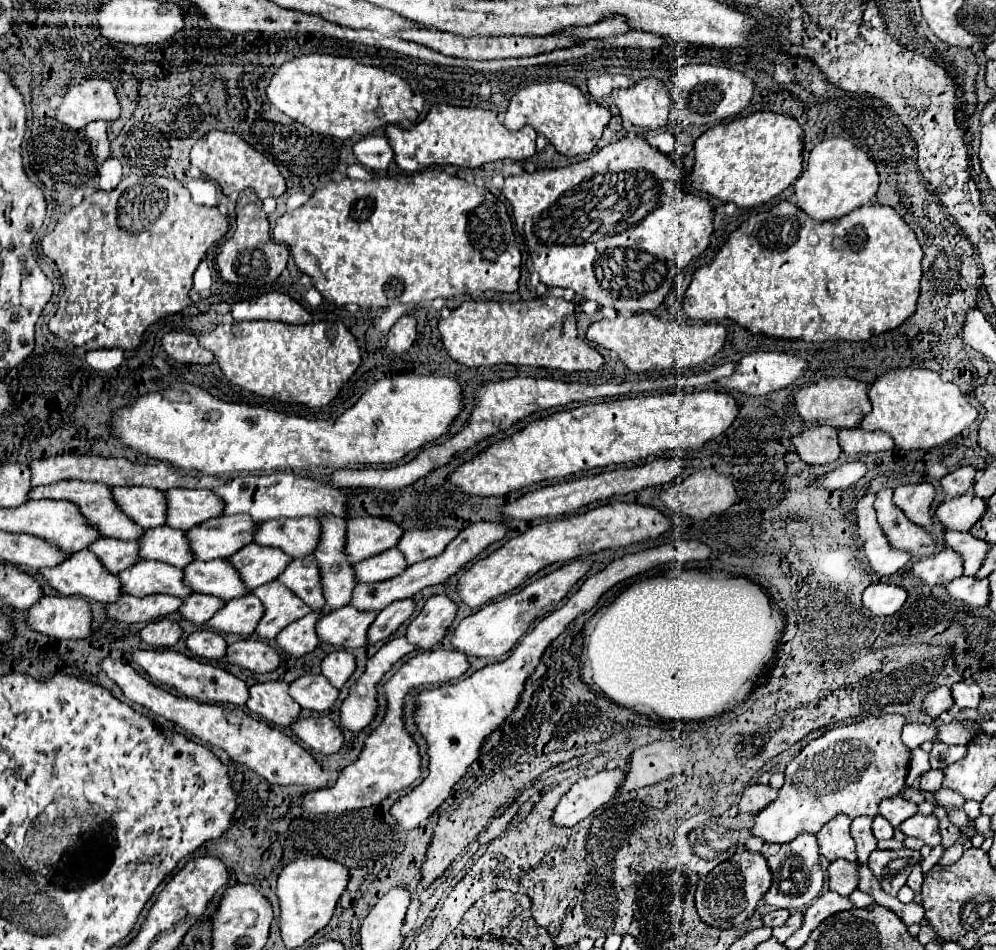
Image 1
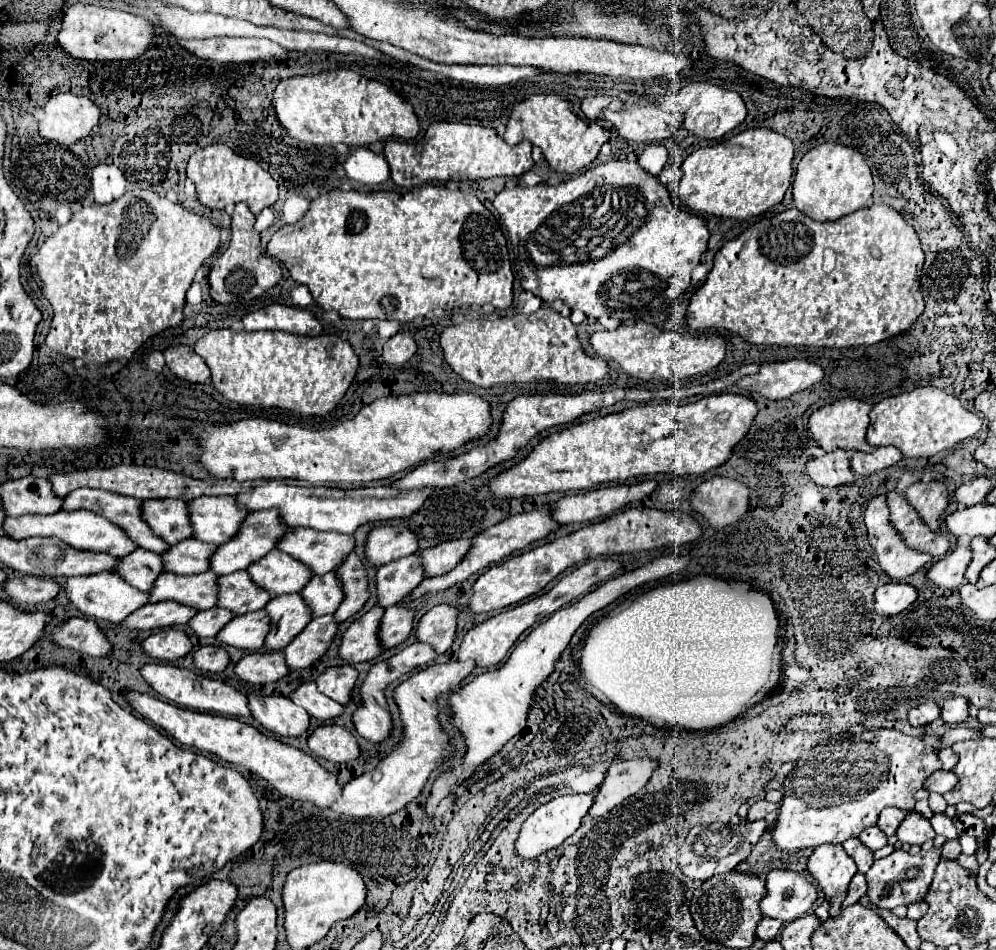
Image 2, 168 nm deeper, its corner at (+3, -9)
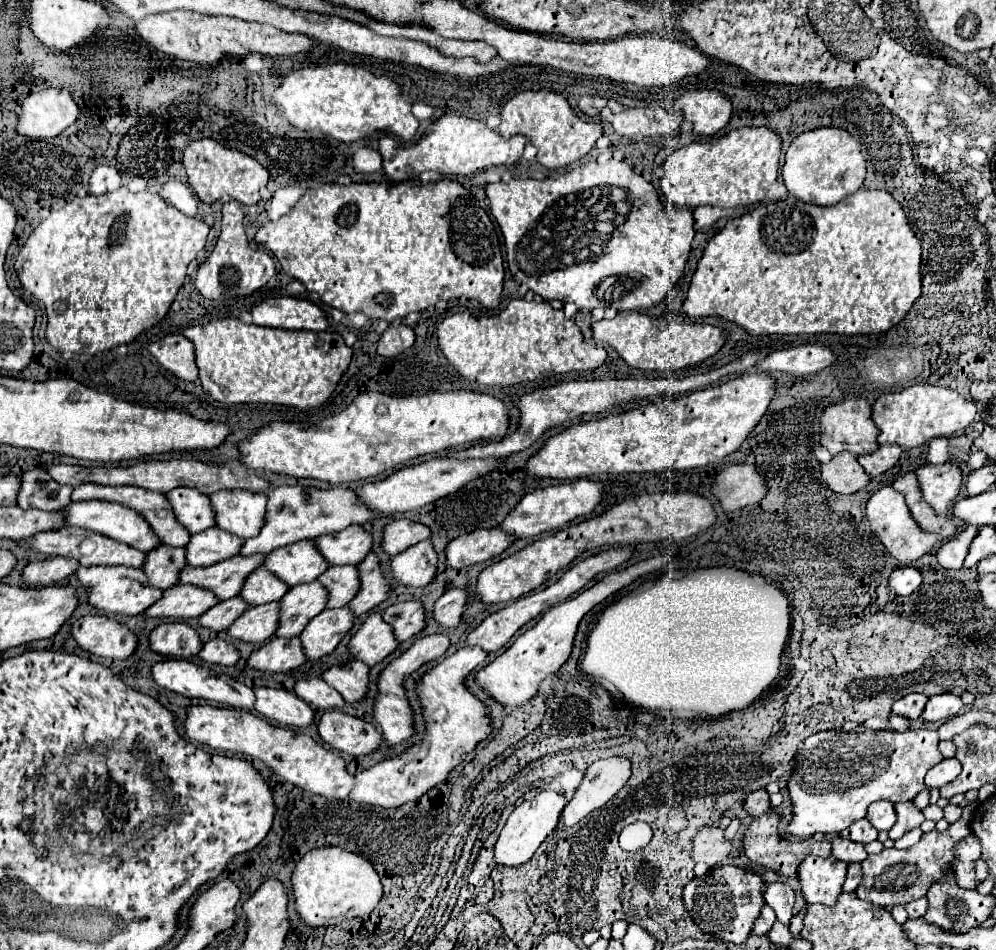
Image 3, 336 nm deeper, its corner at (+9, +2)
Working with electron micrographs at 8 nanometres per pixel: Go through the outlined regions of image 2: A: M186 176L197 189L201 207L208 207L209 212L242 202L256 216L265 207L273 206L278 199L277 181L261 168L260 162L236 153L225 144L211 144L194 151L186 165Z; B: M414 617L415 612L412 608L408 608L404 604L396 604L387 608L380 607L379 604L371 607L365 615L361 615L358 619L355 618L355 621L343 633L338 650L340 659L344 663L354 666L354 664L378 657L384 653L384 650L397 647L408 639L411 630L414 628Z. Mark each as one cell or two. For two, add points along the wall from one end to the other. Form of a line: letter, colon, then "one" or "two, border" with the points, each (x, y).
A: one
B: two, border (385, 608), (380, 618), (377, 632), (378, 643), (384, 649)

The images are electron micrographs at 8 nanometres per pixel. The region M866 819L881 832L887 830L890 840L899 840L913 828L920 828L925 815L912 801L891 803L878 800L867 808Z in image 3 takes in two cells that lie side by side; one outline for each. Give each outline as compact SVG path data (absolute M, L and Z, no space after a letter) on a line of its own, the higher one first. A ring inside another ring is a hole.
M888 800L873 802L867 808L866 819L868 822L871 822L878 832L891 830L891 827L897 822L897 813L894 808L894 803Z
M912 801L898 802L894 804L897 813L897 822L888 831L890 840L899 840L903 835L913 828L920 828L924 822L925 815Z

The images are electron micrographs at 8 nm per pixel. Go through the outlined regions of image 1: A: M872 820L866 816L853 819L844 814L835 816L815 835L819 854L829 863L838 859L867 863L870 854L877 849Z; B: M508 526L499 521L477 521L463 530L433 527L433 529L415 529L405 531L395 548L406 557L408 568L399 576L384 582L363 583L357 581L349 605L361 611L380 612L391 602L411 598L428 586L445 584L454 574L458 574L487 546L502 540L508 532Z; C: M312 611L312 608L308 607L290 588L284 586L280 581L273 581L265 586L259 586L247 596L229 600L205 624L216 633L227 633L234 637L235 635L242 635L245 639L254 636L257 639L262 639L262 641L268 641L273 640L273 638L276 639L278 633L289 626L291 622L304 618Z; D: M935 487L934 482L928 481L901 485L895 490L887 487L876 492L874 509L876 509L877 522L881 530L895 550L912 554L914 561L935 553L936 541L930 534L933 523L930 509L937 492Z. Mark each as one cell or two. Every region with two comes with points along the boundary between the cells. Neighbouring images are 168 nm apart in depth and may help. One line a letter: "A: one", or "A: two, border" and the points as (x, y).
A: two, border (852, 819), (849, 825), (849, 834), (855, 846), (857, 861)
B: two, border (461, 531), (438, 555), (409, 565)
C: two, border (252, 593), (259, 599), (264, 609), (255, 628), (254, 635)
D: two, border (894, 490), (892, 494), (893, 503), (911, 521), (929, 531)

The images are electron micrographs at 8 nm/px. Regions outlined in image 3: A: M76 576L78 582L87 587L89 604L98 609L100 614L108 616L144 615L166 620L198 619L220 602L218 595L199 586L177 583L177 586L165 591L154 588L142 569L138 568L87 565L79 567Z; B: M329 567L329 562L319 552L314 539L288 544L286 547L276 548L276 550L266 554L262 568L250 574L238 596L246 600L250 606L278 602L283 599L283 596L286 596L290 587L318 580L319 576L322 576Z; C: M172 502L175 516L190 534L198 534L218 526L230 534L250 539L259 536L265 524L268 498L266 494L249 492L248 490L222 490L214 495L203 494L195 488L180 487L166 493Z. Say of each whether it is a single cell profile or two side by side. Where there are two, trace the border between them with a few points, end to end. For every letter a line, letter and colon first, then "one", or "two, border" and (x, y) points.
A: two, border (164, 591), (162, 596), (144, 614)
B: two, border (262, 567), (265, 566), (290, 586)
C: two, border (210, 495), (209, 498), (215, 512), (216, 525)

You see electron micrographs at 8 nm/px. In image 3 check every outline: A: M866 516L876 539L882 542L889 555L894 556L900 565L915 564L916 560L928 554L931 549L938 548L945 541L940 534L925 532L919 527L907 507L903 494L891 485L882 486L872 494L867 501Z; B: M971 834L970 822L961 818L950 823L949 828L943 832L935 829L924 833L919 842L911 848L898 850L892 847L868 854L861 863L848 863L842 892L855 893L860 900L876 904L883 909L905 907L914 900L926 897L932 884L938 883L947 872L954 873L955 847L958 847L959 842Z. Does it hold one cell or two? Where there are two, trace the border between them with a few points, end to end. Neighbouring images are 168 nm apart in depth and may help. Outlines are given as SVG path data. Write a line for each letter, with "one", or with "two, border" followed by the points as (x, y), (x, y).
A: one
B: two, border (860, 863), (861, 881), (855, 892)

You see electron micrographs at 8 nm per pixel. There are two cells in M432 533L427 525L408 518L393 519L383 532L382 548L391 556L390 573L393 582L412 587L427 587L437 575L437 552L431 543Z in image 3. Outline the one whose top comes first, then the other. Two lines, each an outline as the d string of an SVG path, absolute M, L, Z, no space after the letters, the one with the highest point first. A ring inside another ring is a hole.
M408 518L393 519L384 528L382 548L392 557L430 538L432 533L427 525Z
M427 539L392 556L390 560L391 580L410 588L427 587L438 573L438 557L433 547L431 539Z

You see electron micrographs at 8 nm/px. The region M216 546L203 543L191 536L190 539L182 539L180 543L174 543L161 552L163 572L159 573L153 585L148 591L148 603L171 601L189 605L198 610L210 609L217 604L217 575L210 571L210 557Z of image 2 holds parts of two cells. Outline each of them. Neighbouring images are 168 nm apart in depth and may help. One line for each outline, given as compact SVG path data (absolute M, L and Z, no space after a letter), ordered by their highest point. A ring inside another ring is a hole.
M192 536L182 539L160 553L163 570L183 576L204 573L210 570L210 557L215 548L215 545L203 543Z
M210 570L189 576L163 571L148 591L148 603L171 601L198 610L216 607L216 579L217 575Z

